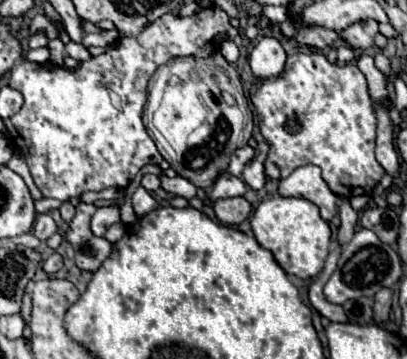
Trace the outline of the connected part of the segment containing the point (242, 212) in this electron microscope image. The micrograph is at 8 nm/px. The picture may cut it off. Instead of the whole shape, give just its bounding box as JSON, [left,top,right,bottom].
[214,197,252,227]

